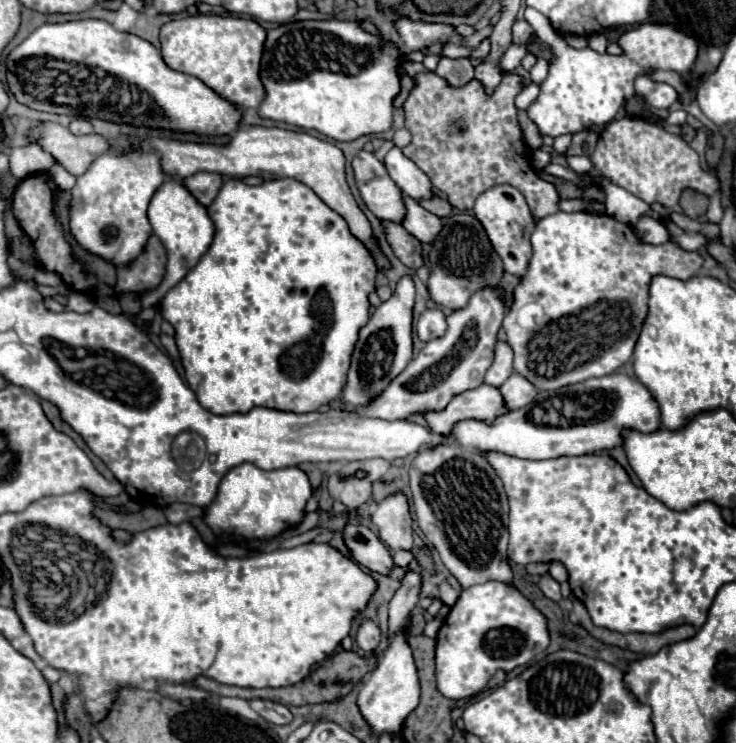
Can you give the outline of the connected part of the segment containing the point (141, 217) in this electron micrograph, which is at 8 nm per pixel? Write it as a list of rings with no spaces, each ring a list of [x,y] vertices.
[[[101,154],[93,160],[93,164],[77,176],[75,186],[71,188],[71,202],[69,202],[69,232],[75,242],[103,258],[105,262],[115,264],[117,268],[125,268],[137,258],[143,256],[147,248],[147,240],[153,236],[153,228],[147,220],[147,206],[155,190],[165,182],[161,170],[157,170],[157,158],[149,158],[149,154],[129,154],[129,158],[113,158],[113,154]]]

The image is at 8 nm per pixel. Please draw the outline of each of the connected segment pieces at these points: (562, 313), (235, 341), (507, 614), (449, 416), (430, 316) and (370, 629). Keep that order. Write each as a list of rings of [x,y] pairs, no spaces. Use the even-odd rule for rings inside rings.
[[[555,212],[537,220],[531,236],[533,258],[521,284],[515,288],[515,302],[505,314],[503,330],[513,348],[513,370],[527,378],[539,392],[551,392],[585,378],[607,376],[629,362],[637,342],[637,330],[645,320],[645,294],[653,274],[669,274],[671,278],[691,278],[699,272],[703,258],[699,252],[687,252],[665,242],[661,246],[645,246],[637,242],[633,228],[617,222],[607,214],[589,212]]]
[[[231,178],[221,186],[211,206],[207,206],[207,214],[215,224],[213,244],[203,254],[199,264],[193,270],[189,270],[189,274],[165,294],[159,308],[161,316],[167,322],[171,322],[175,328],[175,340],[177,340],[177,348],[179,348],[181,362],[185,368],[185,378],[191,390],[195,392],[197,400],[213,414],[235,414],[235,412],[245,414],[255,406],[265,406],[265,408],[275,408],[275,410],[293,410],[297,414],[303,414],[303,412],[319,410],[319,406],[329,404],[331,400],[341,396],[345,380],[347,380],[353,346],[357,342],[359,330],[369,320],[367,296],[375,290],[377,264],[371,258],[365,244],[349,232],[349,226],[341,214],[331,210],[311,188],[307,188],[305,184],[293,178],[269,180],[259,186],[249,186],[237,178]]]
[[[485,582],[477,586],[469,586],[461,590],[459,600],[451,608],[443,626],[437,634],[437,652],[435,652],[435,678],[437,688],[445,698],[463,700],[479,694],[491,676],[497,670],[511,672],[513,668],[527,664],[535,654],[543,652],[549,646],[549,630],[547,618],[539,612],[529,598],[525,598],[515,586],[505,582]]]
[[[481,384],[475,390],[453,396],[443,410],[423,412],[423,418],[431,430],[445,434],[445,430],[449,430],[449,426],[461,418],[493,418],[493,414],[505,414],[505,406],[501,406],[501,394],[497,394],[495,386]]]
[[[439,308],[433,310],[425,310],[419,320],[417,320],[417,336],[421,342],[429,342],[439,338],[441,334],[445,334],[447,330],[447,322],[445,322],[445,314]]]
[[[363,620],[357,628],[357,634],[355,634],[355,640],[357,640],[357,646],[365,652],[373,652],[377,646],[379,646],[379,640],[381,640],[381,632],[379,632],[379,626],[373,622],[373,620]]]

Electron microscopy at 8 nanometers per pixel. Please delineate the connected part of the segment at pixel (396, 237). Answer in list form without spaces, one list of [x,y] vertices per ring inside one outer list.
[[[381,222],[383,230],[385,230],[385,236],[387,236],[387,242],[389,246],[393,248],[393,254],[411,270],[417,270],[421,264],[423,264],[423,258],[421,258],[421,244],[417,238],[413,238],[401,224],[397,222]]]

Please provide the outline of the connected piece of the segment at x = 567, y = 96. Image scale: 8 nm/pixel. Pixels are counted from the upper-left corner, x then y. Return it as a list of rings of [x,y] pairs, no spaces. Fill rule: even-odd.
[[[525,8],[523,18],[533,26],[537,36],[553,52],[553,58],[549,60],[549,74],[539,84],[539,96],[527,108],[529,120],[533,120],[543,136],[551,138],[557,138],[561,134],[577,134],[591,126],[609,124],[623,108],[623,100],[629,100],[635,94],[635,76],[661,68],[675,70],[687,78],[697,58],[697,42],[693,42],[693,38],[689,38],[683,30],[677,30],[675,26],[641,24],[619,38],[623,56],[611,56],[599,54],[591,48],[571,48],[557,32],[551,30],[549,20],[543,14],[537,14],[537,10]]]

